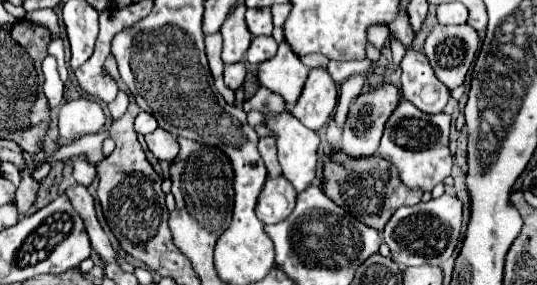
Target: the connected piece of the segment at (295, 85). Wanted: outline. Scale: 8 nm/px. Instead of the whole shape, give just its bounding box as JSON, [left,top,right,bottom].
[257,42,309,106]

